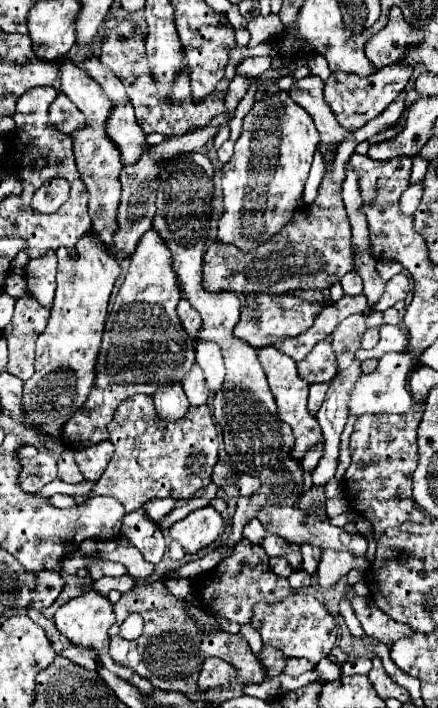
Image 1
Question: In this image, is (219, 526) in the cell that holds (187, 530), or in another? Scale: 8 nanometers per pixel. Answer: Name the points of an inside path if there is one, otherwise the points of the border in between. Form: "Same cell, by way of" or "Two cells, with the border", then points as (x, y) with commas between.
Same cell, by way of (197, 533)

